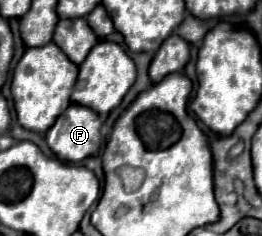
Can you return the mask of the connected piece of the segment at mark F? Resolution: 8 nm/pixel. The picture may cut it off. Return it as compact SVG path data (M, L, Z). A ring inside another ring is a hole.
M71 103L45 137L47 145L59 159L79 163L85 157L99 153L101 119L89 107Z

